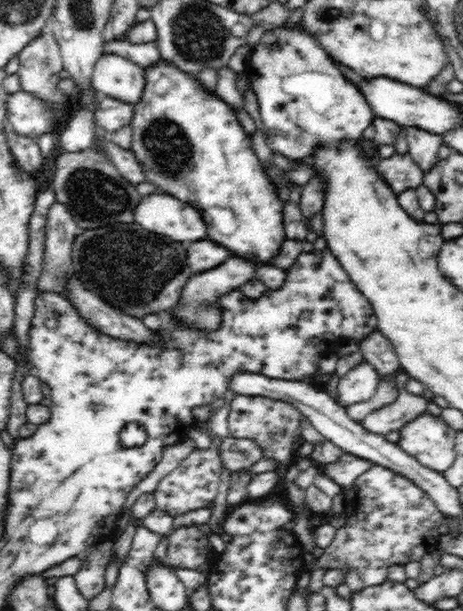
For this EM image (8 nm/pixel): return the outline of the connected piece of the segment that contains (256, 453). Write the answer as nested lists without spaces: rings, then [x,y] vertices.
[[[231,436],[222,440],[219,456],[222,465],[232,472],[250,469],[264,458],[263,449],[253,439],[238,439]]]

